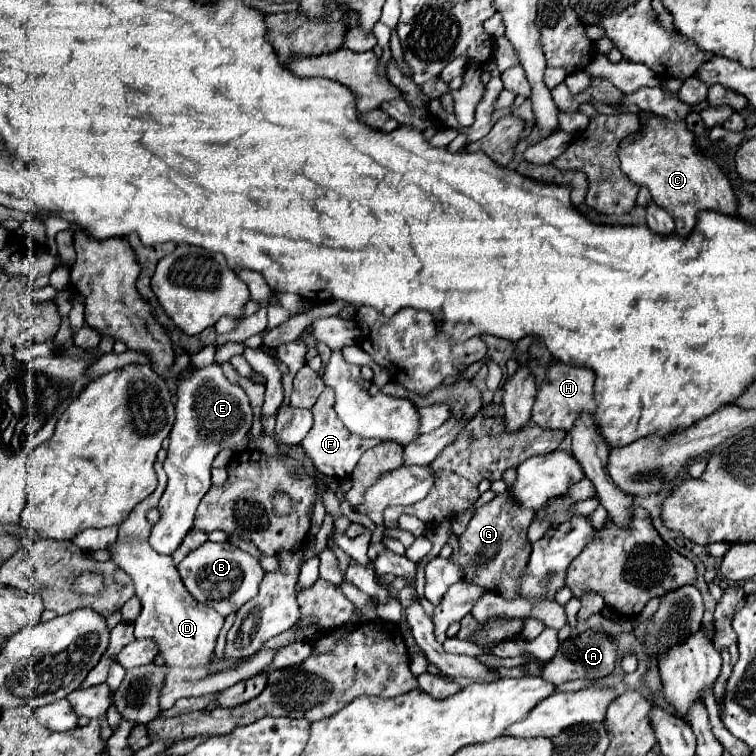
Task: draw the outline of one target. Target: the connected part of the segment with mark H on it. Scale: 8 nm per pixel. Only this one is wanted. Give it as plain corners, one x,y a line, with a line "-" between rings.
552,363
548,367
546,379
540,385
540,391
536,395
536,403
532,407
532,421
538,423
544,429
564,429
570,431
574,425
574,419
582,411
594,413
594,373
584,367
572,367
564,363

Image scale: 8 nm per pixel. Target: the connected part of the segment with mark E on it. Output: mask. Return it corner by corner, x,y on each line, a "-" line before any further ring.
216,363
202,369
192,369
188,371
188,375
180,375
174,407
176,421
170,431
170,447
168,457
164,461
164,471
168,473
168,487
158,505
162,517
150,533
152,549
164,555
172,555
186,537
186,533
192,529
196,507
212,487
210,471
214,457
222,449
246,449
246,435
254,419
246,391
240,385
230,383
224,377
220,365

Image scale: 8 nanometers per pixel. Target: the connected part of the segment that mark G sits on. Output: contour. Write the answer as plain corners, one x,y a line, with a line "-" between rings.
508,493
496,495
490,503
480,507
468,523
466,531
460,535
458,551
450,555
450,561
462,567
462,579
472,581
488,591
494,591
504,599
516,599
520,573
530,557
530,541
526,537
526,531
532,519
534,513
516,507

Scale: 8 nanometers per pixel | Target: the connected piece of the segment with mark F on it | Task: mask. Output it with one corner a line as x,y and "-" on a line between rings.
326,387
322,391
322,395
318,397
316,405
312,407
312,415
314,415
314,425
312,425
310,433
304,437
302,447
306,449
308,457
314,461
314,467
328,477
340,477
340,479
350,477
352,469
356,467
362,453
372,449
374,445
382,443
382,439
364,439
364,437
358,437
358,435
352,435
344,427
344,423
334,413
334,391
330,387

